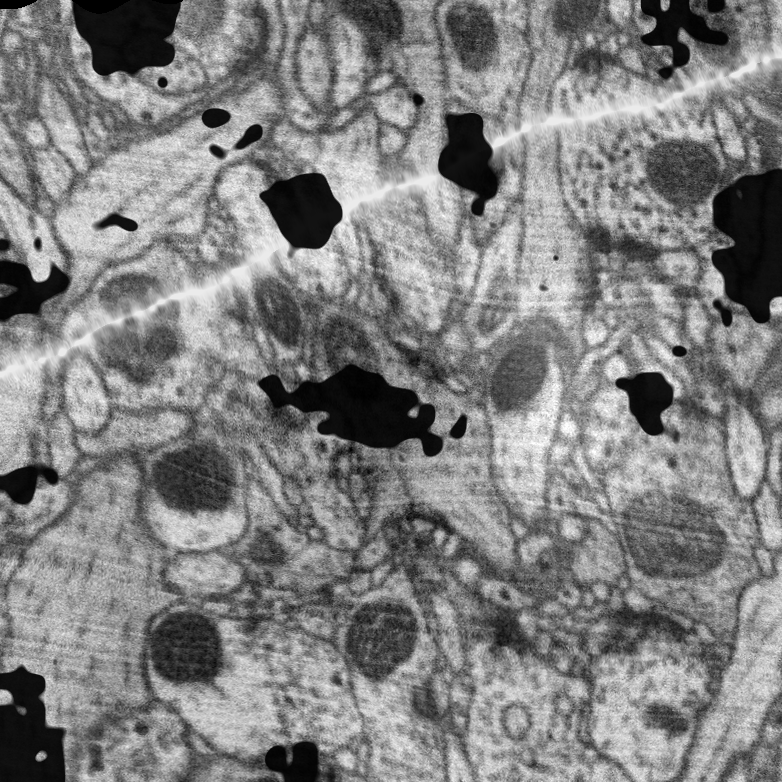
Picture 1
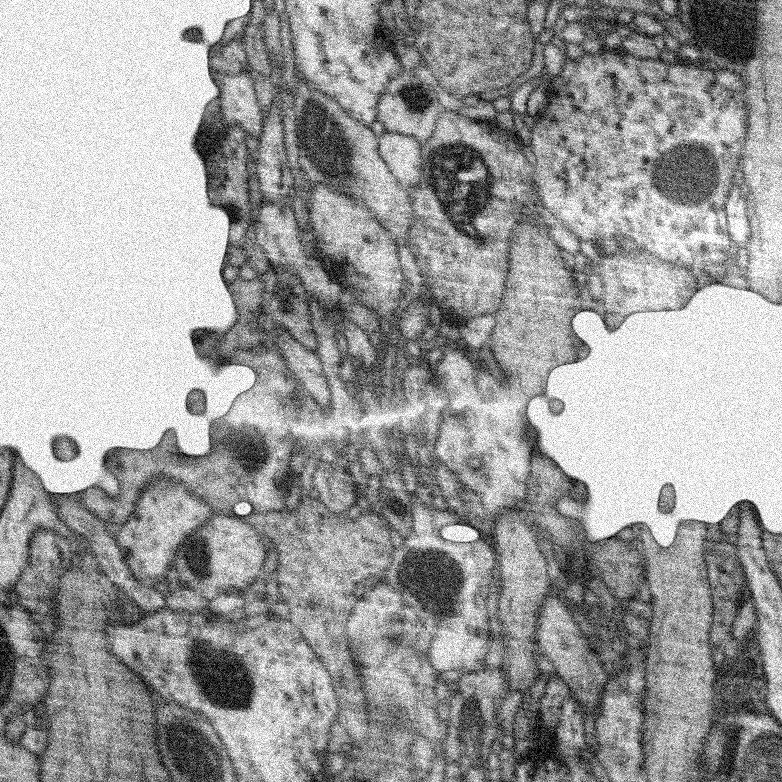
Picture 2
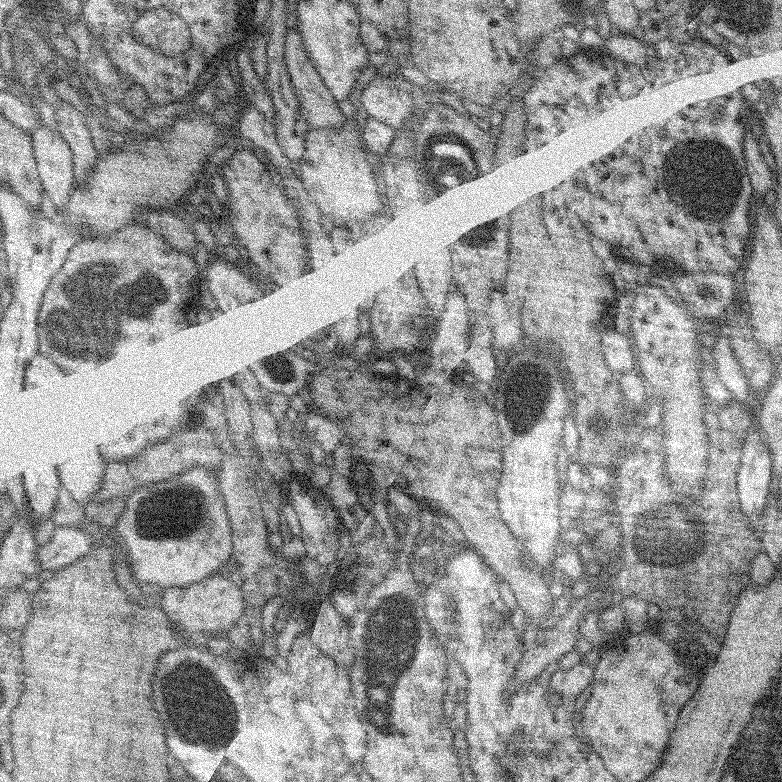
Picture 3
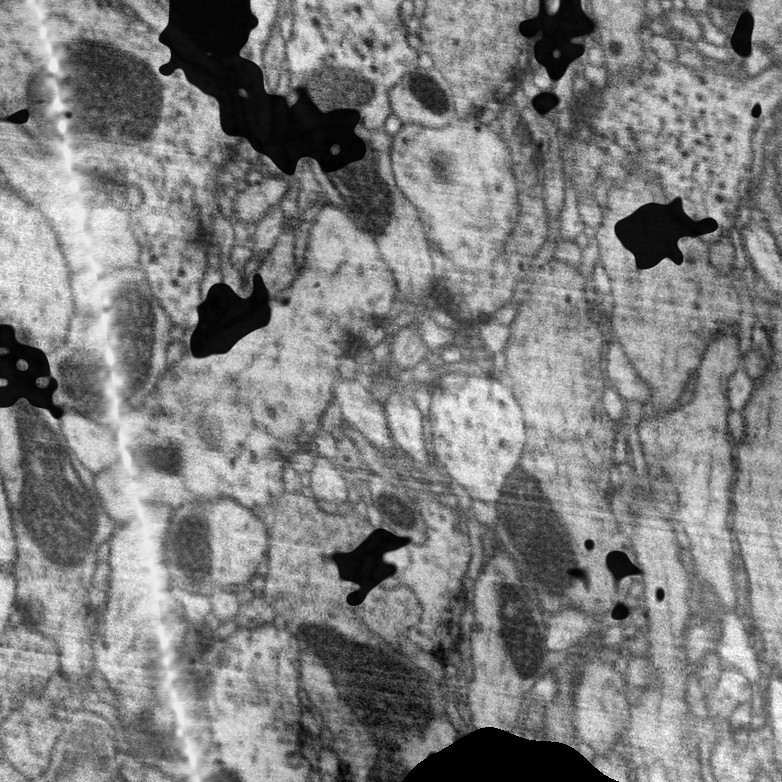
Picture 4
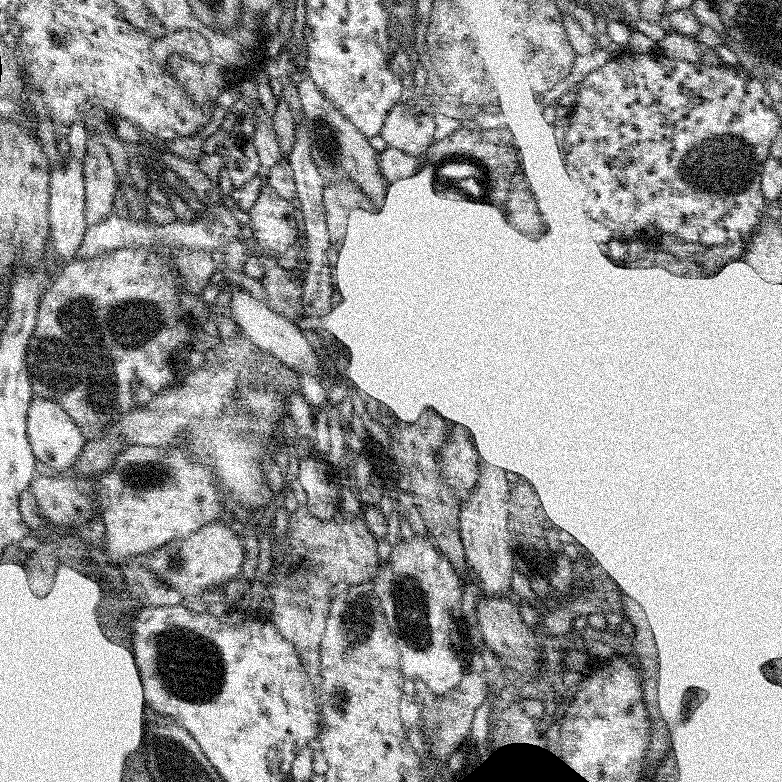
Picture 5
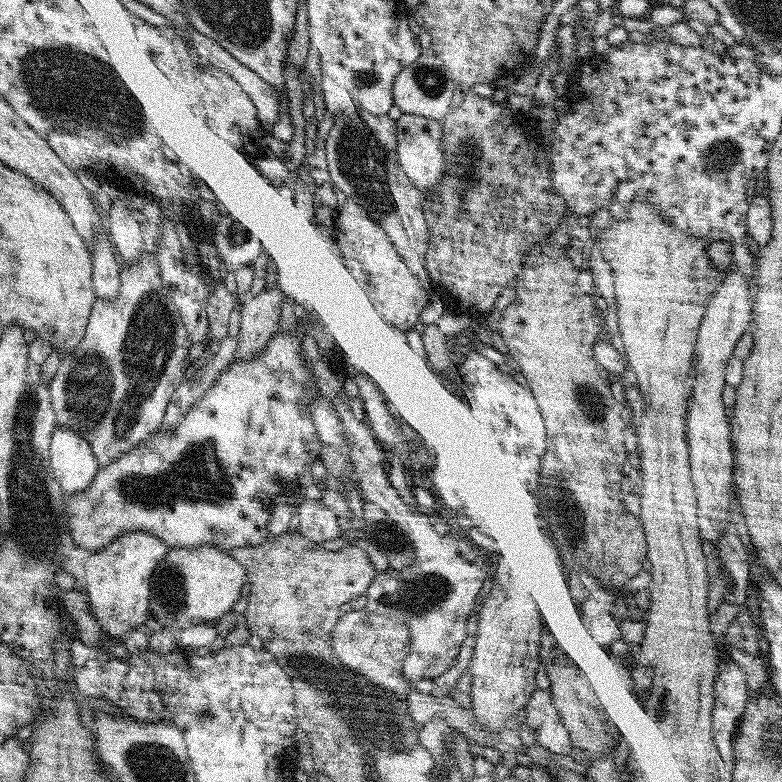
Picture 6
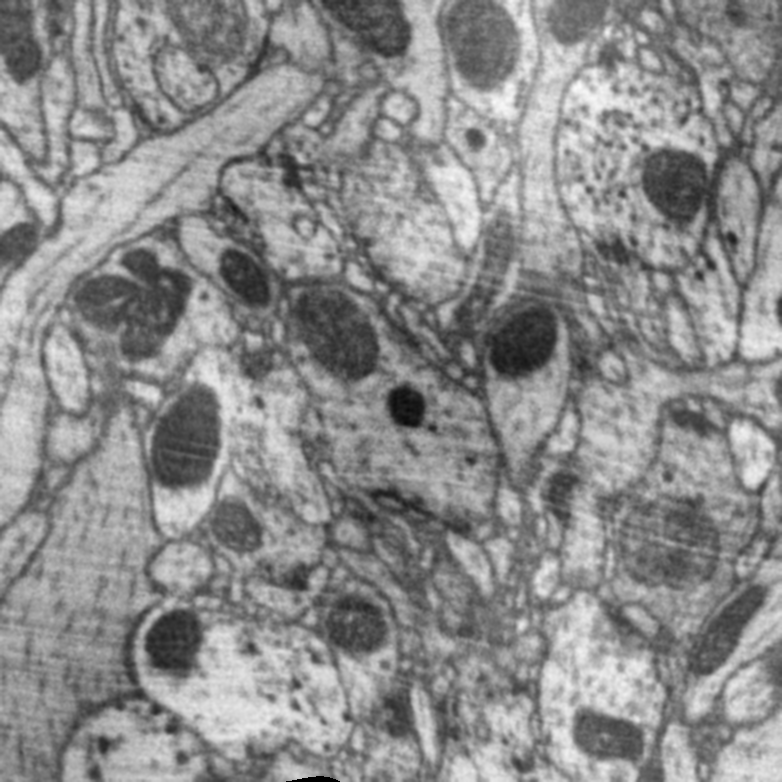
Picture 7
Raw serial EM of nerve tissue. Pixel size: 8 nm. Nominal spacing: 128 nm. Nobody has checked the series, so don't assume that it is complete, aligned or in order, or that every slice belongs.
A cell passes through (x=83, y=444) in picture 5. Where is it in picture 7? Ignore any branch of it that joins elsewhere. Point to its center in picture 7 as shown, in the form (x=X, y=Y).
(x=69, y=372)

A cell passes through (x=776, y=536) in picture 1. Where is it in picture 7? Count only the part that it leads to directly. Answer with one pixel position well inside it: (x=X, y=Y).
(x=772, y=498)

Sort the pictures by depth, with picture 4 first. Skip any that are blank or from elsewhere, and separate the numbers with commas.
4, 6, 2, 5, 3, 1, 7

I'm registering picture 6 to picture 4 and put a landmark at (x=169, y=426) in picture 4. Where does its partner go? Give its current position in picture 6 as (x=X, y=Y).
(x=159, y=465)

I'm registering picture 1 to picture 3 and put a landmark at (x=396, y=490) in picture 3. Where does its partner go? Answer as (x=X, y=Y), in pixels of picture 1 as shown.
(x=394, y=503)

